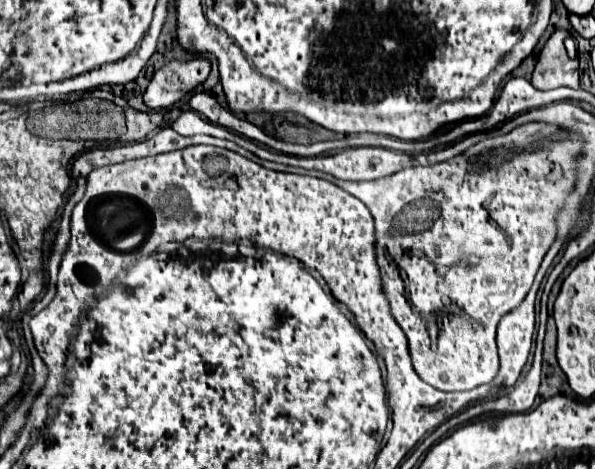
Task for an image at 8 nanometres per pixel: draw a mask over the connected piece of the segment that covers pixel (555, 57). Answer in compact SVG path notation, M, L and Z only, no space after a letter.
M557 29L551 35L551 39L545 43L531 79L531 83L537 89L557 89L557 87L579 89L577 59L571 59L567 55L567 49L565 49L567 37L569 37L569 31Z

